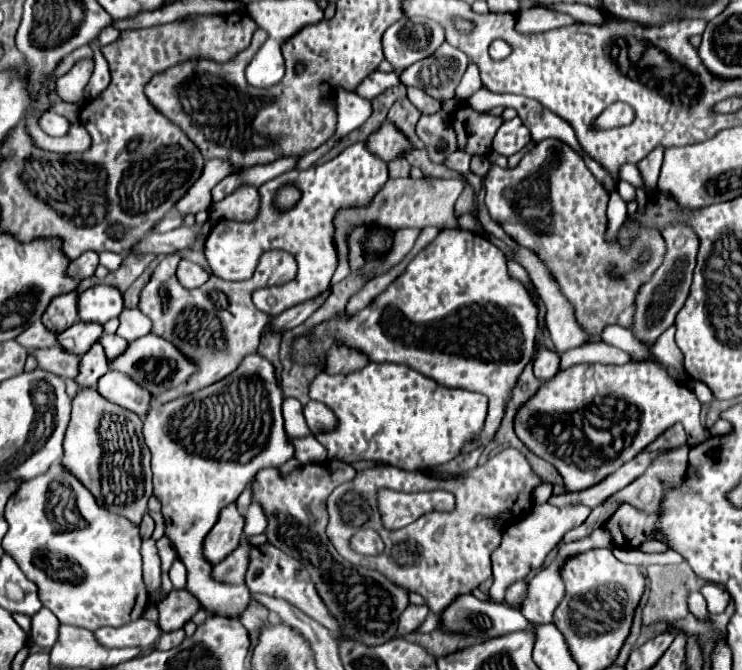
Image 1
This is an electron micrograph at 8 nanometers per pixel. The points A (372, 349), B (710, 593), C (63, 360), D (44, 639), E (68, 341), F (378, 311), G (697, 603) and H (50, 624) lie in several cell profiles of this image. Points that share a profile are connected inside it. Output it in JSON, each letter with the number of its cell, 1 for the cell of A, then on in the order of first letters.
{"A":1,"B":2,"C":3,"D":4,"E":5,"F":1,"G":6,"H":4}

